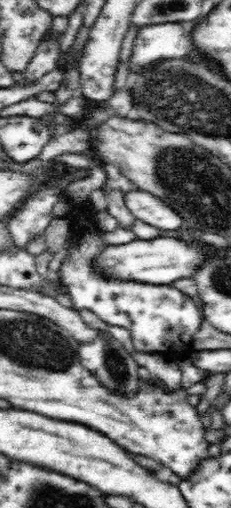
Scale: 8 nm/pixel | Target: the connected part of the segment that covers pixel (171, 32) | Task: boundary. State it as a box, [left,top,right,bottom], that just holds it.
[135,22,191,66]

